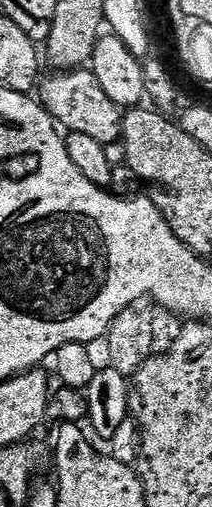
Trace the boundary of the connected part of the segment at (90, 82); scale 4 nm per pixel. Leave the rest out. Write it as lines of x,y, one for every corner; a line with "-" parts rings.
90,68
72,69
70,71
59,71
55,77
44,76
37,89
37,97
48,115
53,118
67,133
77,135
90,135
97,139
97,143
111,147
121,137
121,113
105,95
101,83
91,73

